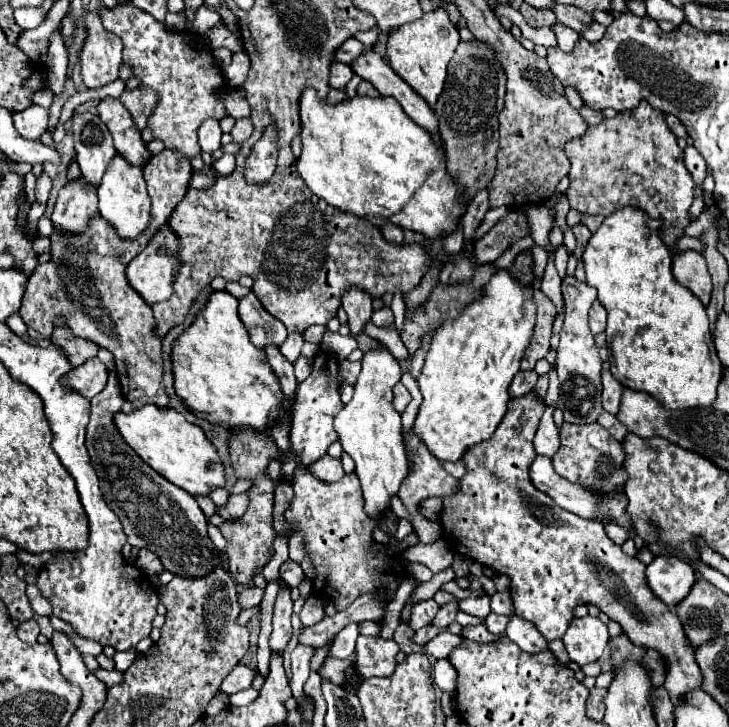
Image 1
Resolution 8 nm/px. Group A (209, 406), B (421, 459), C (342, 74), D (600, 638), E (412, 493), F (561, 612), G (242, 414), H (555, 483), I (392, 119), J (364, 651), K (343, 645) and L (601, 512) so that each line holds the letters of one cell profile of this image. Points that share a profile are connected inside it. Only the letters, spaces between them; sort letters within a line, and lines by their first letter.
A G
B E
C
D
F
H L
I
J
K

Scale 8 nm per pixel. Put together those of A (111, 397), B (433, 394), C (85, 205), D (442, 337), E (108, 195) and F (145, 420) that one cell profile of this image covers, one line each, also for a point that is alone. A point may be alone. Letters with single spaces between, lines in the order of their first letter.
A
B D
C
E
F

